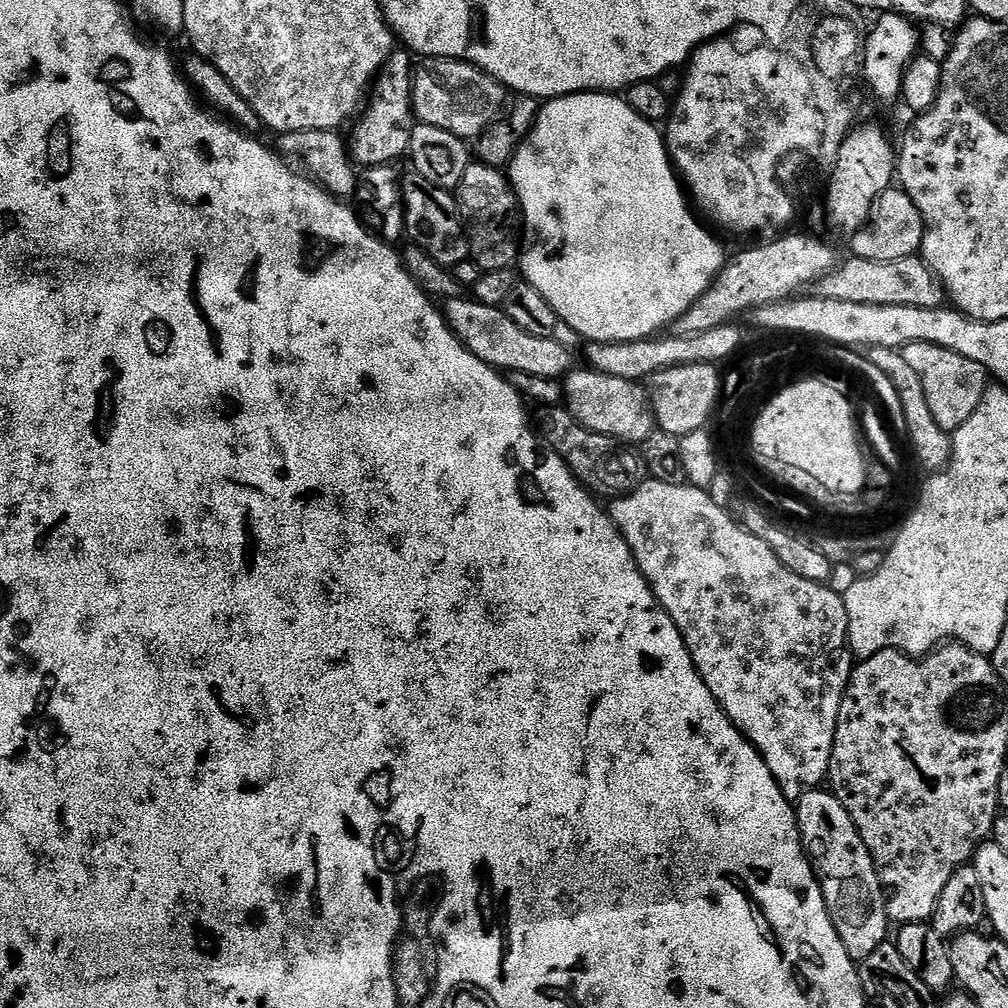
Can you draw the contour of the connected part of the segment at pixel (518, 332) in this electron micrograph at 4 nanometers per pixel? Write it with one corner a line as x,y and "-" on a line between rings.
463,295
451,297
442,311
453,334
463,342
466,350
470,350
470,354
482,358
482,362
508,374
521,372
551,380
560,380
573,371
572,352
560,338
534,338
534,334
526,334
526,330
510,322
503,308
486,306
475,298
464,299

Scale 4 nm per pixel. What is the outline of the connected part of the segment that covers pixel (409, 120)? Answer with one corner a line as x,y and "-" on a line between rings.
407,50
392,51
388,55
388,61
377,72
370,89
370,95
366,100
366,107
359,113
355,123
351,125
351,128
353,127
352,137
349,135
346,140
353,161
361,169
392,166
397,163
395,160
399,156
402,158
408,156
408,147
414,127
414,113
412,111
413,75
414,56

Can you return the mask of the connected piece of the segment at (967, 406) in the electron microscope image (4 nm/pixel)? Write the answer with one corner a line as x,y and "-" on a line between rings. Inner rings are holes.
914,342
902,349
910,370
918,374
918,382
922,382
922,390
926,394
926,402
930,405
930,414
934,414
934,422
942,426
946,433
953,433
978,410
978,402
982,402
982,394
990,383
990,377
978,362
970,362
970,358
962,358
962,354
954,354
954,350
942,350
942,346
930,346
922,342

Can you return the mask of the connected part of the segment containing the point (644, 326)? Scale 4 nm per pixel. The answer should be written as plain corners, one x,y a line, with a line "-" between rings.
579,92
573,96
557,96
556,99
547,101
536,116
532,133
518,146
506,175
512,181
512,188
520,199
520,211
525,225
530,232
532,228
532,245
523,249
518,261
519,271
522,276
524,271
523,279
526,283
534,286
534,290
538,290
538,294
542,294
542,298
550,302
557,317
563,323
565,320
578,335
585,336
585,341
646,340
663,333
667,324
668,327
675,325
680,316
686,314
686,310
690,310
690,306
694,306
698,298
702,298
702,294
725,266
723,246
696,221
697,213
690,207
689,197
678,179
672,158
668,155
668,146
661,129
634,114
627,99
619,95
611,92

